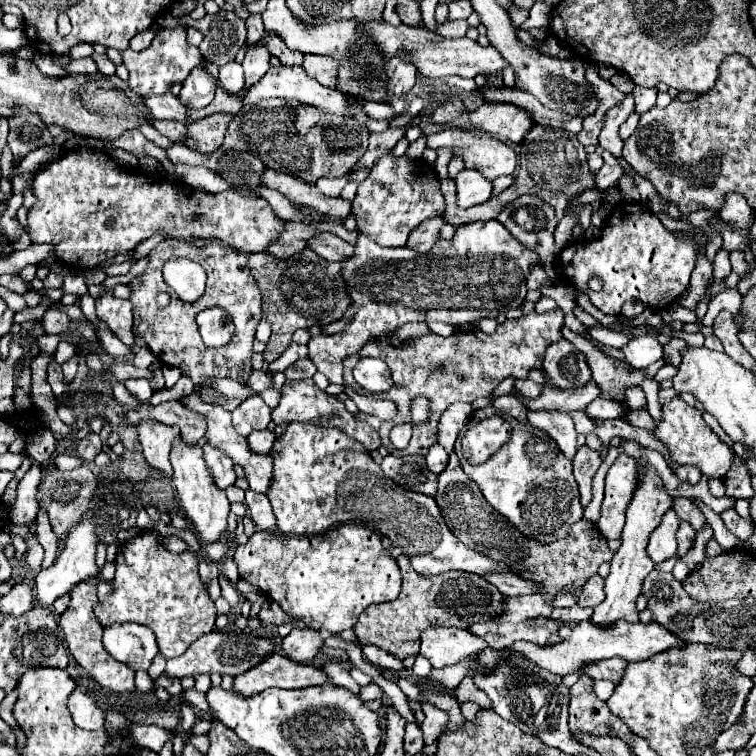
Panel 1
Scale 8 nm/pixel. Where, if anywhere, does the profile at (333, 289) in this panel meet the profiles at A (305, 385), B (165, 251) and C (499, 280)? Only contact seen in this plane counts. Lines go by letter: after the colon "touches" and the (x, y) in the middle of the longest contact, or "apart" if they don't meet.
A: apart
B: touches (256, 284)
C: touches (345, 284)

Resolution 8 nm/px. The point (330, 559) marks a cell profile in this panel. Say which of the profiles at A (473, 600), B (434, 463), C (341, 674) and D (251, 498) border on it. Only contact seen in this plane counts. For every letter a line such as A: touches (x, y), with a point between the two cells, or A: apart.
A: touches (384, 602)
B: apart
C: apart
D: touches (266, 530)

